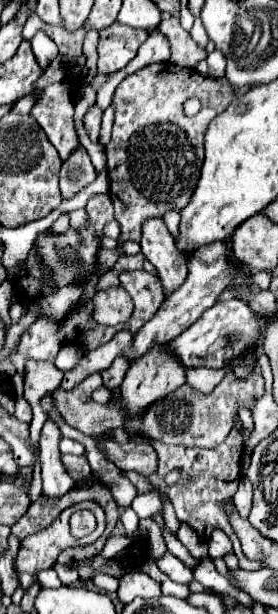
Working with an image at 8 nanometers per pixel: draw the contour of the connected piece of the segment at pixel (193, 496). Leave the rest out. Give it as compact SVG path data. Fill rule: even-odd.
M237 420L235 428L227 436L227 440L223 444L219 444L217 448L211 448L211 450L205 450L205 448L185 448L185 446L165 446L165 444L153 442L153 446L155 446L157 454L159 454L159 470L157 470L155 476L151 476L151 482L153 482L153 486L157 490L163 490L171 498L177 518L185 520L189 526L193 526L199 538L209 538L213 530L221 528L231 538L240 568L253 571L259 569L261 563L250 560L243 554L239 540L233 534L233 528L227 522L227 516L225 516L225 512L221 508L221 502L225 498L231 498L235 494L235 490L237 490L237 484L239 484L239 460L241 460L241 454L243 454L243 442L241 442L239 426L241 426L241 422ZM173 468L181 468L183 474L181 474L181 480L175 486L167 488L165 482L163 482L163 476L169 470L173 470ZM187 476L193 476L191 484L183 482Z

